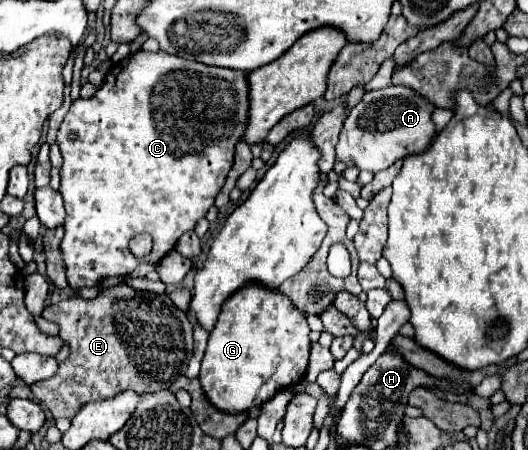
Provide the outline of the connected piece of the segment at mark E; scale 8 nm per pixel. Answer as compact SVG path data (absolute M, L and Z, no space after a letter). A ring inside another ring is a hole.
M121 283L105 289L95 299L69 297L59 301L57 305L49 305L43 311L43 317L55 321L61 327L59 337L71 345L71 355L67 361L59 363L57 373L51 379L37 381L31 385L33 395L47 405L55 419L73 419L81 405L97 401L99 397L113 397L113 393L125 389L133 389L139 393L169 389L175 377L185 373L193 353L193 323L185 311L173 305L167 293L143 293Z

